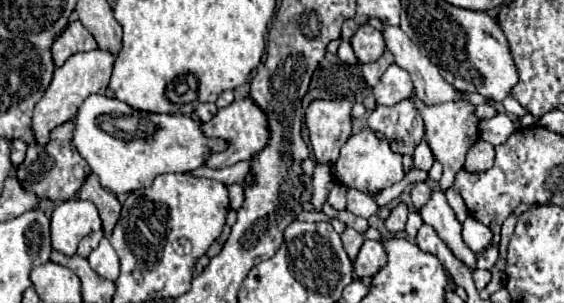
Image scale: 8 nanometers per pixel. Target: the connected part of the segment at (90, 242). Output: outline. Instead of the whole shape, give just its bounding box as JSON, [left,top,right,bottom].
[76,231,104,257]

